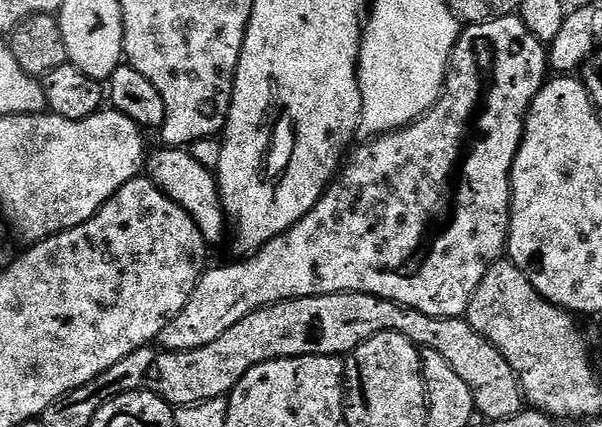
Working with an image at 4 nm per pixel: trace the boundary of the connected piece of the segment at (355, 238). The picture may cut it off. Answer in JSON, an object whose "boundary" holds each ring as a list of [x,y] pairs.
{"boundary":[[[521,17],[493,18],[491,22],[479,22],[465,27],[458,35],[458,42],[450,57],[450,68],[446,71],[446,85],[437,104],[423,118],[417,118],[409,126],[401,130],[392,130],[388,134],[371,137],[358,151],[349,155],[344,169],[326,187],[321,200],[301,218],[292,228],[288,228],[280,236],[268,240],[246,262],[234,262],[231,266],[218,266],[215,270],[207,269],[196,284],[188,304],[168,320],[168,324],[158,333],[156,342],[163,350],[195,350],[212,344],[232,324],[244,320],[252,312],[289,298],[307,298],[308,296],[324,296],[325,294],[371,294],[401,306],[411,306],[416,312],[424,312],[433,318],[460,318],[465,315],[468,304],[480,284],[484,280],[484,272],[492,263],[499,261],[506,250],[506,239],[510,236],[510,173],[516,160],[516,152],[522,143],[522,135],[526,132],[526,115],[530,105],[541,92],[548,78],[548,50],[543,42],[532,32],[528,32]]]}

